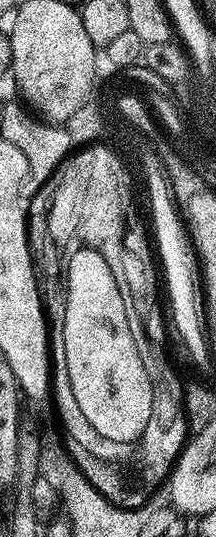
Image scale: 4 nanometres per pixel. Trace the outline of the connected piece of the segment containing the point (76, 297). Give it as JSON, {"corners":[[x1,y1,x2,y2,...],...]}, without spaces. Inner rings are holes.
{"corners":[[81,252,70,258,70,312,66,313,66,355,70,359,70,379,74,379,74,391,82,411,90,415,96,433,120,436,138,429,150,415,151,372,147,362,138,363,144,357,139,343,130,343,130,331,126,331,126,315,122,315,122,299,118,299,118,287,110,279,111,260,100,253]]}

